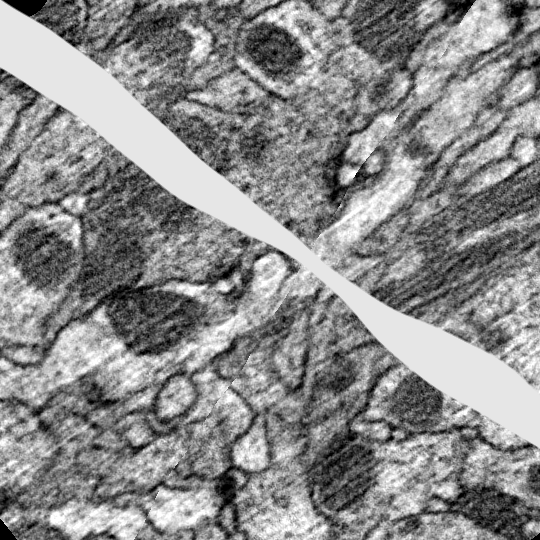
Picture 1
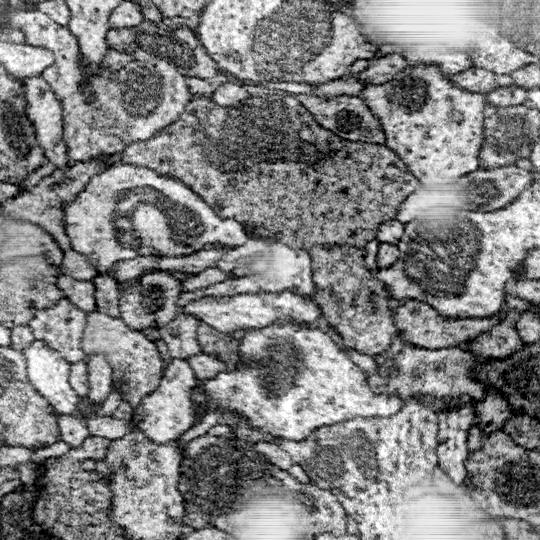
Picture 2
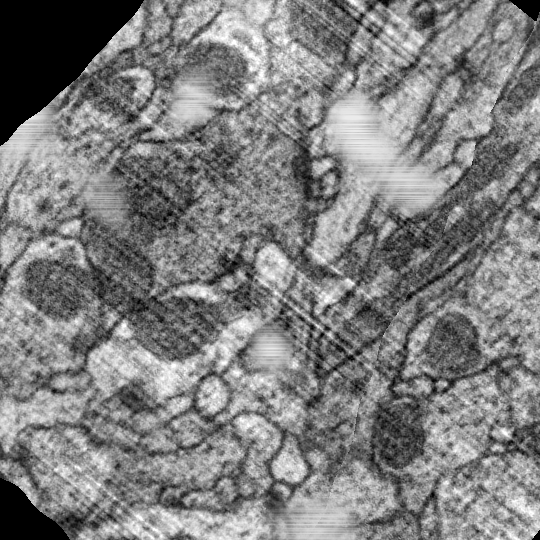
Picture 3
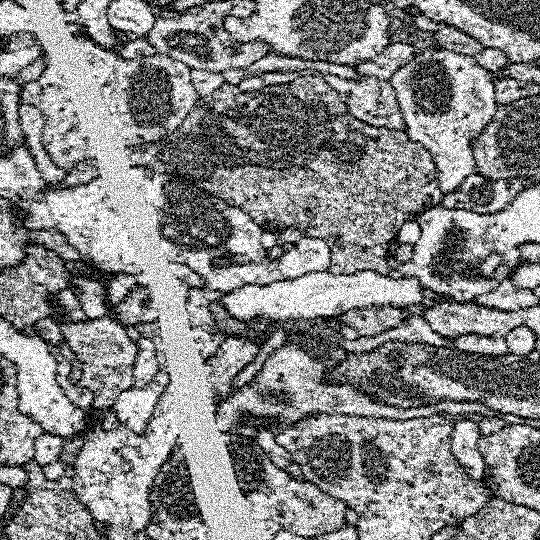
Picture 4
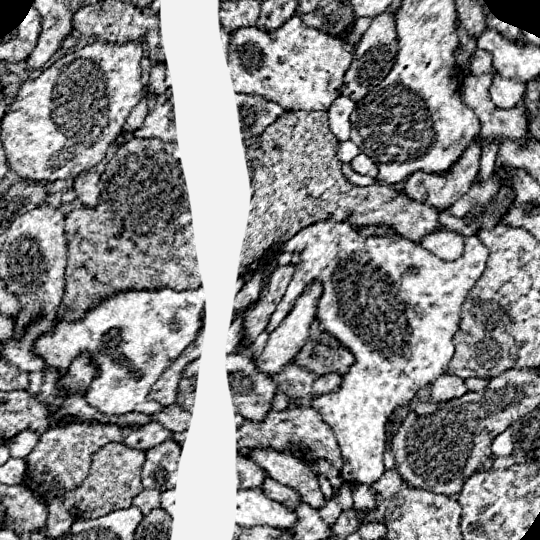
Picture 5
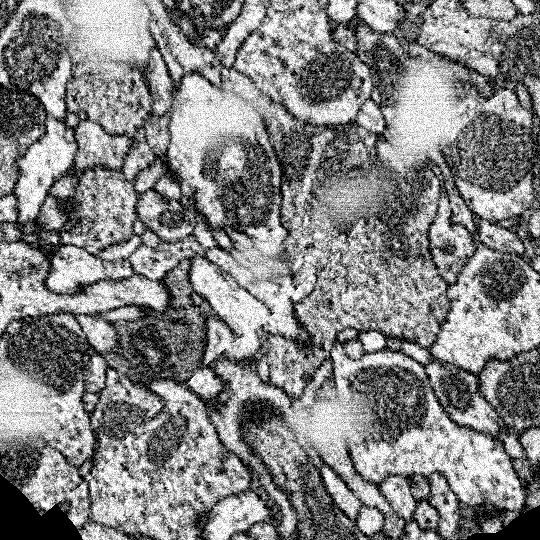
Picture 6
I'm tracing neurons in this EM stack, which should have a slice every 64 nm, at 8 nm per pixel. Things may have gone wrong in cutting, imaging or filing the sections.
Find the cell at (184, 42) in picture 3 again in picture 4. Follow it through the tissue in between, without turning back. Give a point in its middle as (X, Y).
(450, 38)

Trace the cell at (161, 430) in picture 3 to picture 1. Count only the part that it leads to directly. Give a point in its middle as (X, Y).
(109, 437)

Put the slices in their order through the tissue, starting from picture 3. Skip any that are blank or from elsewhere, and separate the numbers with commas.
3, 1, 4, 6, 2, 5

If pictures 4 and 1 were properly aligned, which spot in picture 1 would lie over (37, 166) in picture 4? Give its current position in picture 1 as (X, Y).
(5, 357)

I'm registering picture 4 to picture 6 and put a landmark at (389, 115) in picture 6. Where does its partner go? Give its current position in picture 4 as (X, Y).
(217, 63)

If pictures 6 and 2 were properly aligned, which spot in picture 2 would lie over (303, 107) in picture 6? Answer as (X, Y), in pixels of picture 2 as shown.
(147, 132)

